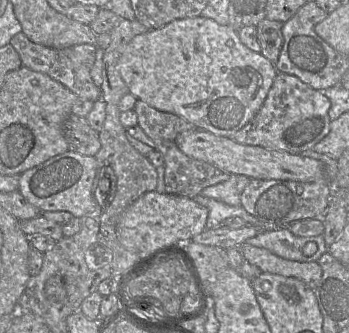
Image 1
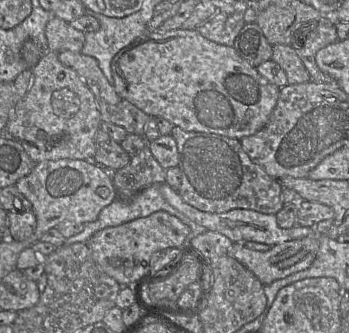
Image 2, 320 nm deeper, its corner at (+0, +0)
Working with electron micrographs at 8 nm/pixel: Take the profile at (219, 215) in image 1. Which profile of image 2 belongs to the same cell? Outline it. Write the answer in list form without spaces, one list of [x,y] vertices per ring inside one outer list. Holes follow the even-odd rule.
[[[152,184],[142,189],[130,200],[115,199],[100,211],[96,220],[86,223],[80,233],[67,238],[64,244],[68,246],[77,242],[87,242],[96,232],[104,228],[147,217],[157,211],[168,212],[188,228],[187,242],[207,231],[205,227],[196,224],[168,204],[159,190],[159,184]]]

